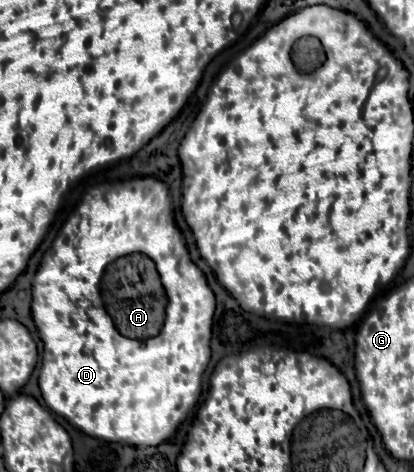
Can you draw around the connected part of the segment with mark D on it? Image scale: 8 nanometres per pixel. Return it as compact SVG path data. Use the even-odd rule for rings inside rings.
M132 178L132 180L124 180L124 182L114 182L114 184L96 184L90 187L83 196L74 212L68 218L68 222L63 225L60 234L56 236L56 240L52 242L50 250L44 254L40 268L34 276L34 284L32 284L32 318L36 322L38 334L44 342L44 370L40 368L40 390L42 396L48 404L50 410L54 410L56 414L60 414L62 418L66 418L72 426L80 428L84 434L106 440L106 442L126 442L128 446L160 446L164 444L180 426L180 422L188 416L188 412L196 406L200 392L202 392L202 374L210 362L210 336L212 336L212 316L214 316L214 294L204 278L204 274L200 272L200 268L190 260L190 254L186 250L184 238L180 234L180 230L174 224L172 218L172 204L170 204L170 196L168 196L168 186L162 180L156 178ZM128 254L146 254L150 256L160 272L163 286L168 297L168 305L166 307L166 320L160 333L144 341L126 338L117 331L112 318L104 309L104 304L100 304L100 278L104 268L114 262L116 258L128 256Z

